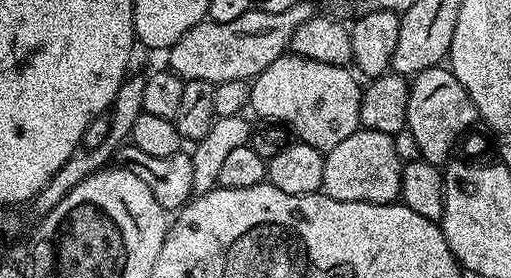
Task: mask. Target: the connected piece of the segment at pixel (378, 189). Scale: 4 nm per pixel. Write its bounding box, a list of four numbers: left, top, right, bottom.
[323,129,402,203]

